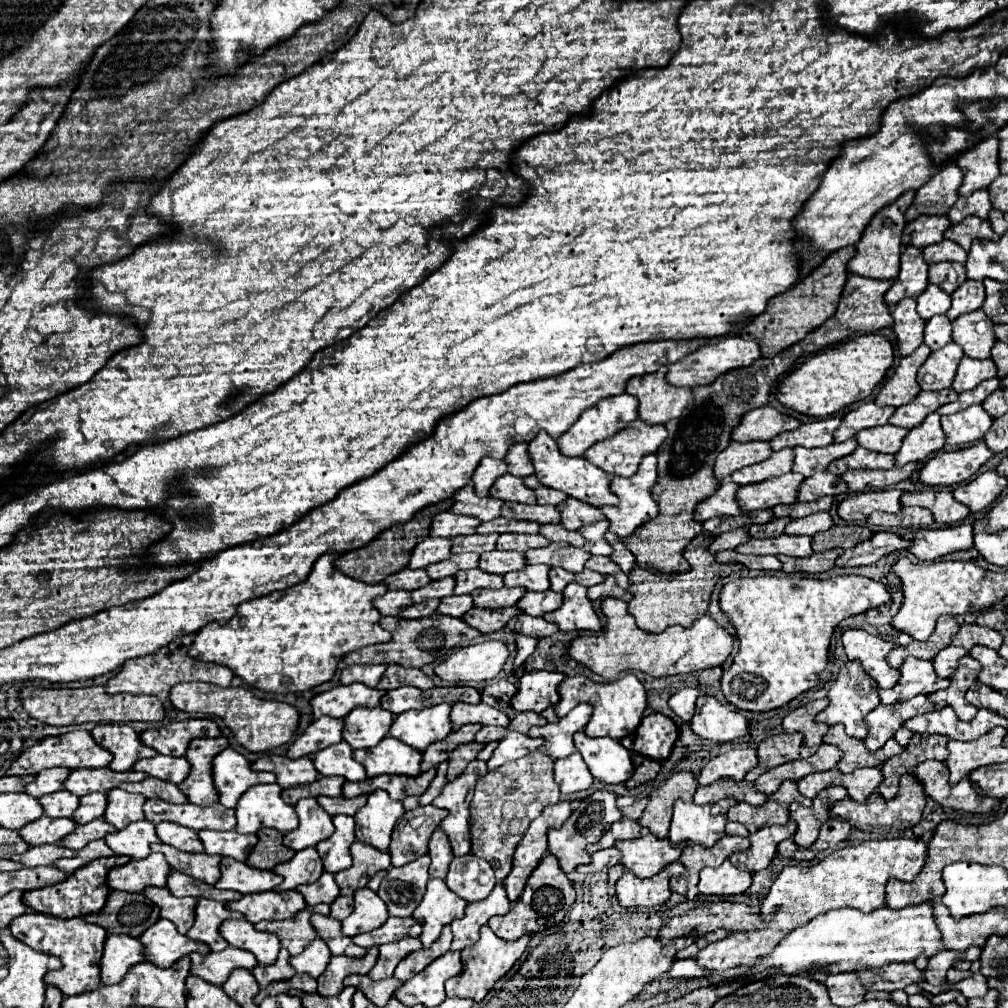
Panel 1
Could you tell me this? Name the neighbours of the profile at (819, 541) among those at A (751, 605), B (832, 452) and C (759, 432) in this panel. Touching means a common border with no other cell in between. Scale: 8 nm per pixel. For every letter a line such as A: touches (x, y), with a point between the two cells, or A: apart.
A: apart
B: apart
C: apart

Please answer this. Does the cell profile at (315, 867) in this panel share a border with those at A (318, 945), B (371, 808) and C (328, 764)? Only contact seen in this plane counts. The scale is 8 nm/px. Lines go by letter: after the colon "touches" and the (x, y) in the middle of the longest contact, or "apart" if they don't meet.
A: apart
B: apart
C: apart

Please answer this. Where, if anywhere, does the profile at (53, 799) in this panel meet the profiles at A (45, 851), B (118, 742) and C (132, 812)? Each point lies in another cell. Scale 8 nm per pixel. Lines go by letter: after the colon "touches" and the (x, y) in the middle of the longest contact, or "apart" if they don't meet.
A: apart
B: apart
C: apart

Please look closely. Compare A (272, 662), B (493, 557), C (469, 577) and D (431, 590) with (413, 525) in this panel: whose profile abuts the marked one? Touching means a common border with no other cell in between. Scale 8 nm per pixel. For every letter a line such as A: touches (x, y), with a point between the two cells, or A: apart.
A: touches (351, 575)
B: apart
C: apart
D: apart

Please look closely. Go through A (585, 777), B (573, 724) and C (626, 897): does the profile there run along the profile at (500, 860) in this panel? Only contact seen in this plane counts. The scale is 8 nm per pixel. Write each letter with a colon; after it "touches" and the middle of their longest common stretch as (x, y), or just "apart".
A: touches (556, 781)
B: touches (546, 753)
C: apart

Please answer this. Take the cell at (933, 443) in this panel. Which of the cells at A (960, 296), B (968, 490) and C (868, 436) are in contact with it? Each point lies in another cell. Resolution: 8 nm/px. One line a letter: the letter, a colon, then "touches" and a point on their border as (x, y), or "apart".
A: apart
B: apart
C: touches (902, 442)

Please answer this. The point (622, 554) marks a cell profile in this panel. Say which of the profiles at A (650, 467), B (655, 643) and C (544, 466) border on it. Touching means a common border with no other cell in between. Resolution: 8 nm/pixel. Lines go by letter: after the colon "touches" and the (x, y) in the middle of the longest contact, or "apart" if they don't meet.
A: touches (615, 534)
B: apart
C: apart

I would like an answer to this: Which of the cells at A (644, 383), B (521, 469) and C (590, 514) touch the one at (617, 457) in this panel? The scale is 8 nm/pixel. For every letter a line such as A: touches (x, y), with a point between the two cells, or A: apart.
A: touches (650, 423)
B: apart
C: apart

